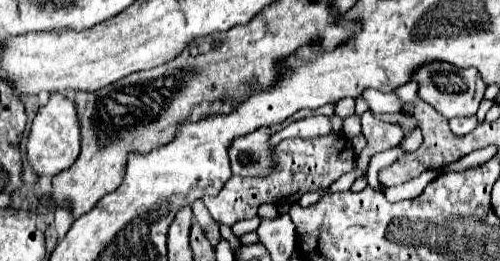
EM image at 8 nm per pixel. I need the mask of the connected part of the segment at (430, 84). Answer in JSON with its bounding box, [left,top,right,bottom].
[413,60,483,118]

